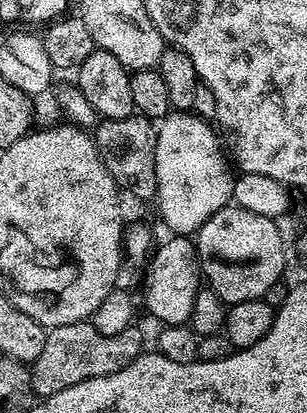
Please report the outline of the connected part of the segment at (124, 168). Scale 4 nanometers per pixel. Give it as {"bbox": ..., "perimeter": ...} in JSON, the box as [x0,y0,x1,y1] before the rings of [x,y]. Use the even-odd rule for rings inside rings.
{"bbox":[94,114,157,201],"perimeter":[[[133,114],[130,118],[117,120],[101,119],[94,128],[96,148],[100,152],[106,170],[116,179],[117,188],[137,196],[140,200],[150,201],[157,195],[155,176],[156,135],[153,121],[145,116]]]}

